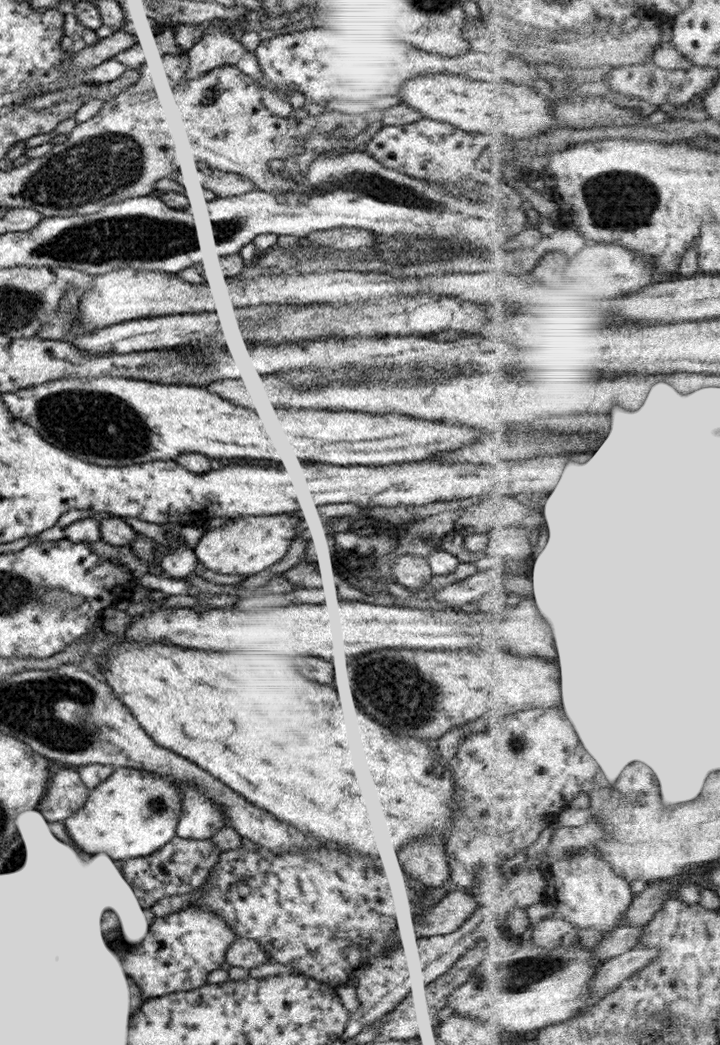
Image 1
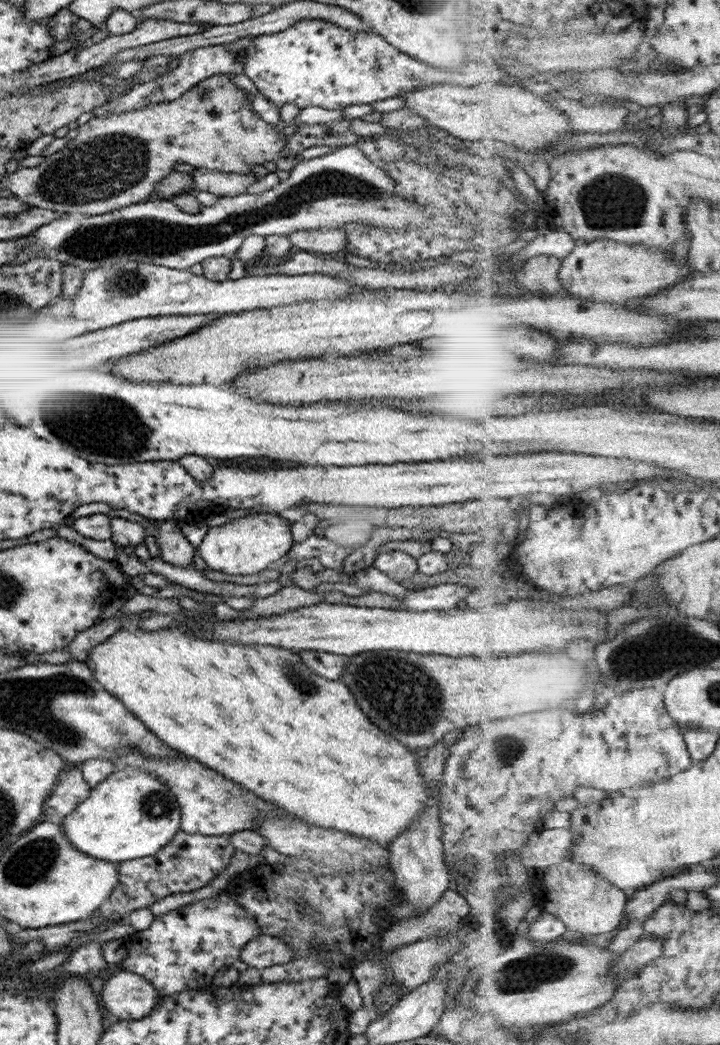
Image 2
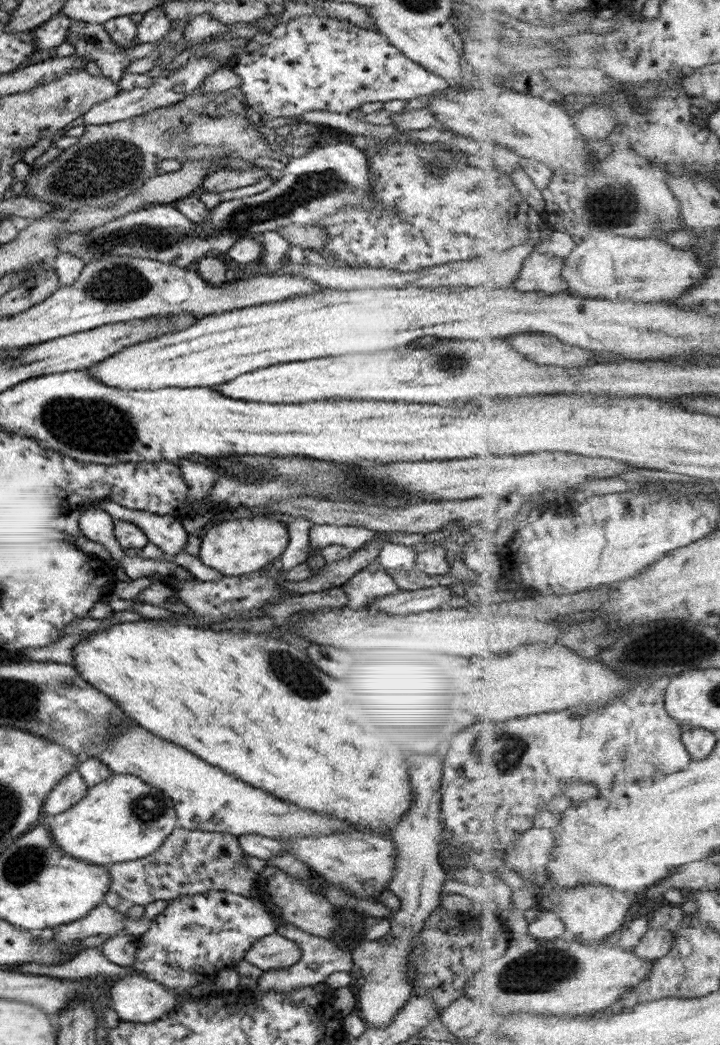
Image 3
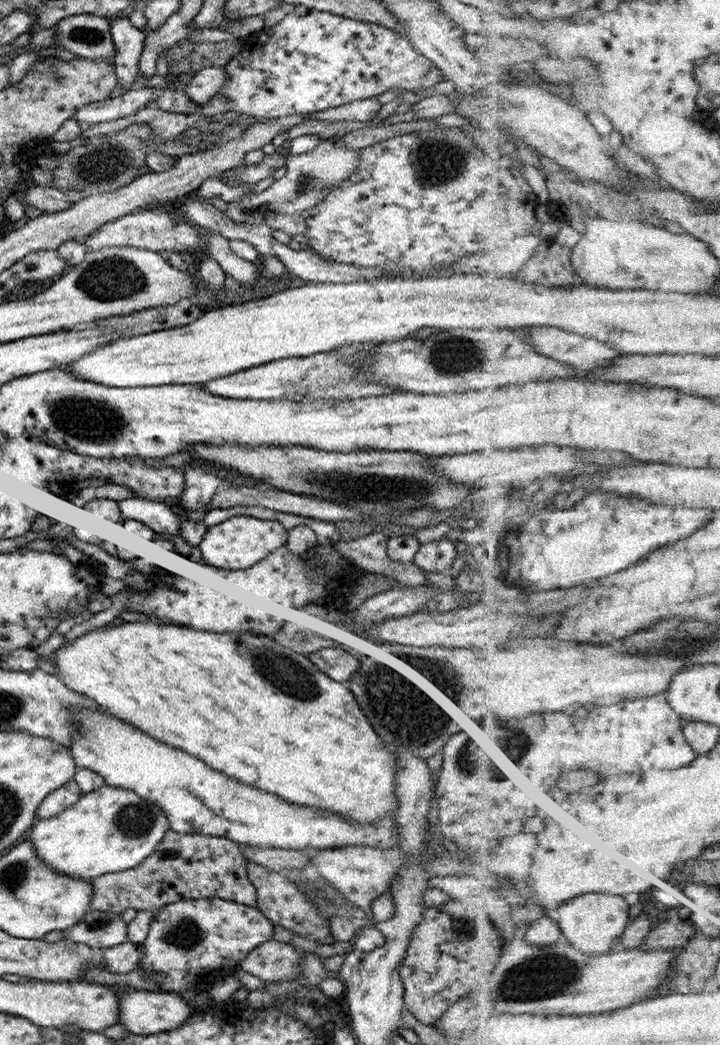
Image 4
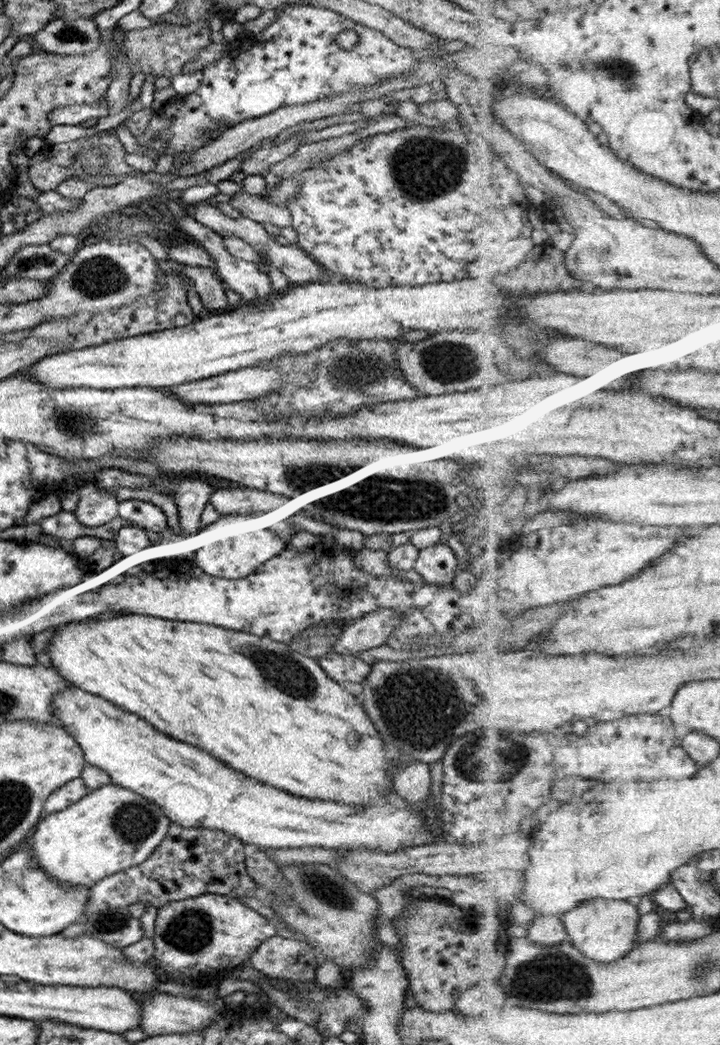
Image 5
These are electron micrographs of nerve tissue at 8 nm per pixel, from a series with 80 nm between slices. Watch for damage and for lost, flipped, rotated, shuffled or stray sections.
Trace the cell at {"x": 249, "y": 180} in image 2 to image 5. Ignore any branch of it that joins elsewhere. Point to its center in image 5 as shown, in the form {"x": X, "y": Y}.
{"x": 256, "y": 163}

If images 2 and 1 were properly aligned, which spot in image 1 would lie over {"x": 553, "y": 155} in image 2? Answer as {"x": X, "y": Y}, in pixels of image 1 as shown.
{"x": 560, "y": 153}

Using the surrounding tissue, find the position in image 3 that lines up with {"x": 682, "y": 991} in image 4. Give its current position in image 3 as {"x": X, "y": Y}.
{"x": 683, "y": 990}

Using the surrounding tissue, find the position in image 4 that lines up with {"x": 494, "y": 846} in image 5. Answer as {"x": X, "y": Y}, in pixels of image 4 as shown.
{"x": 488, "y": 848}

